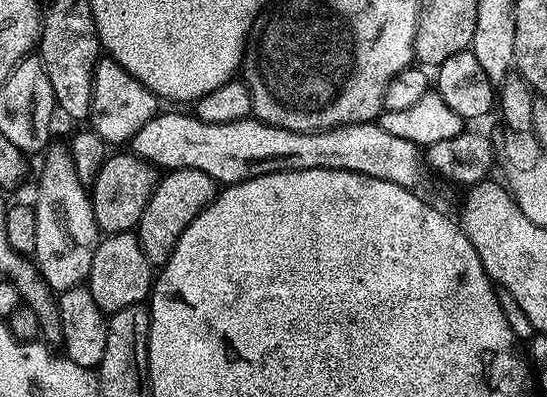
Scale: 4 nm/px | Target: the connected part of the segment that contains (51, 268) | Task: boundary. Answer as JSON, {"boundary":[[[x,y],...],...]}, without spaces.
{"boundary":[[[49,145],[43,151],[44,163],[40,166],[40,180],[44,184],[36,190],[36,215],[38,216],[38,244],[34,261],[40,274],[57,292],[69,290],[87,283],[90,264],[94,264],[94,252],[98,248],[102,231],[94,220],[94,208],[89,191],[74,172],[74,160],[67,145]]]}

